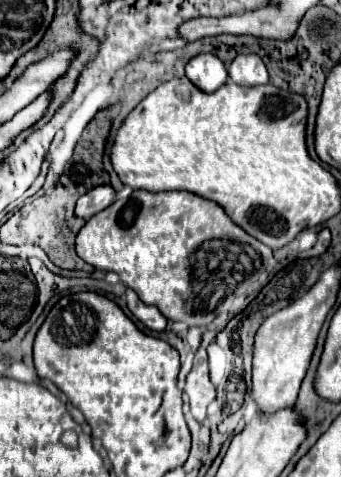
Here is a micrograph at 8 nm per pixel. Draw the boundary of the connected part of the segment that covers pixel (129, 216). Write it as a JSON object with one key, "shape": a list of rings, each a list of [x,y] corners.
{"shape":[[[132,191],[128,199],[116,199],[110,207],[88,219],[80,229],[76,237],[76,253],[98,269],[116,271],[126,287],[132,287],[144,303],[156,305],[166,319],[198,327],[208,327],[222,301],[232,295],[244,279],[252,277],[254,287],[246,297],[248,305],[266,285],[266,265],[272,257],[272,249],[238,227],[218,203],[190,191]]]}

